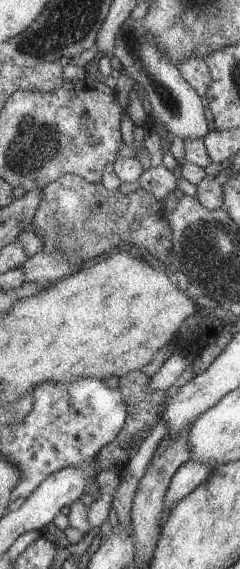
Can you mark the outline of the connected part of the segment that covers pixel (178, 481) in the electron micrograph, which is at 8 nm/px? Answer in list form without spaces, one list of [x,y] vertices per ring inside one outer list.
[[[188,461],[178,468],[178,471],[172,476],[166,495],[164,496],[165,510],[170,511],[176,503],[184,499],[191,491],[194,491],[198,485],[208,479],[212,464],[202,462]]]

